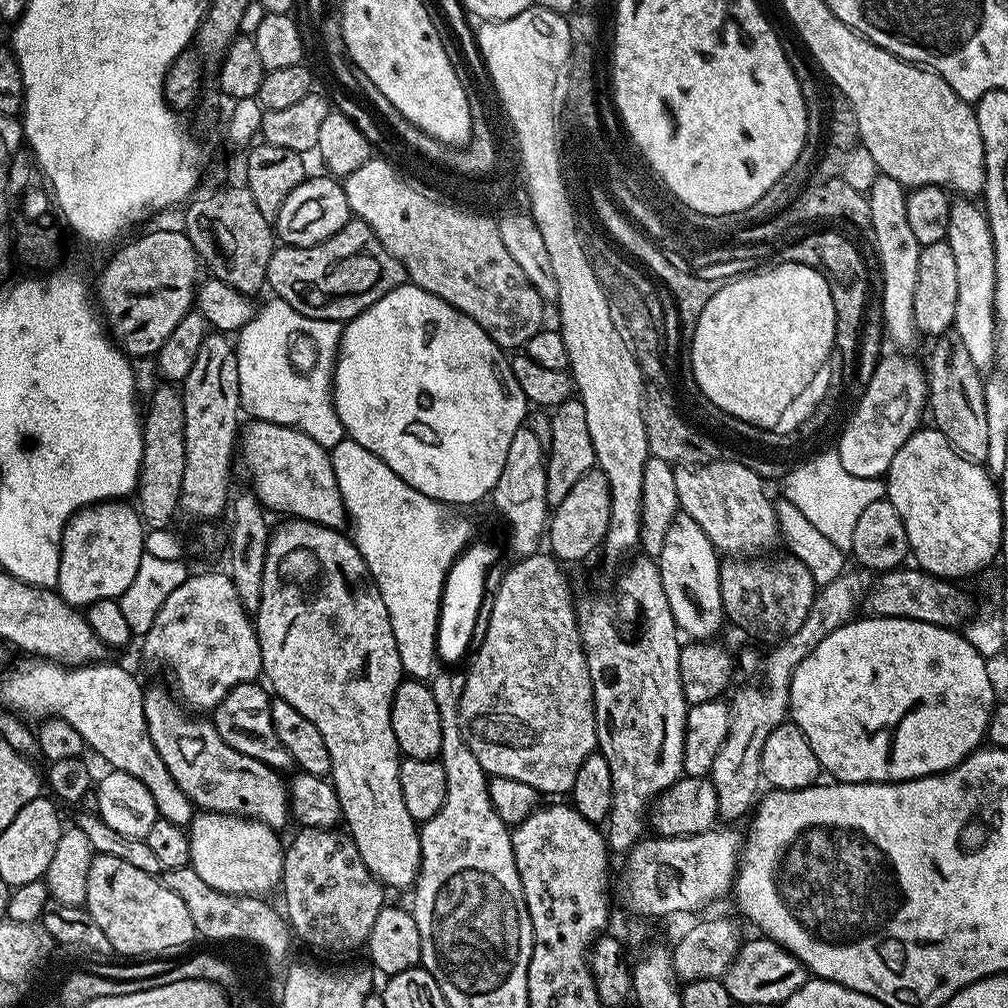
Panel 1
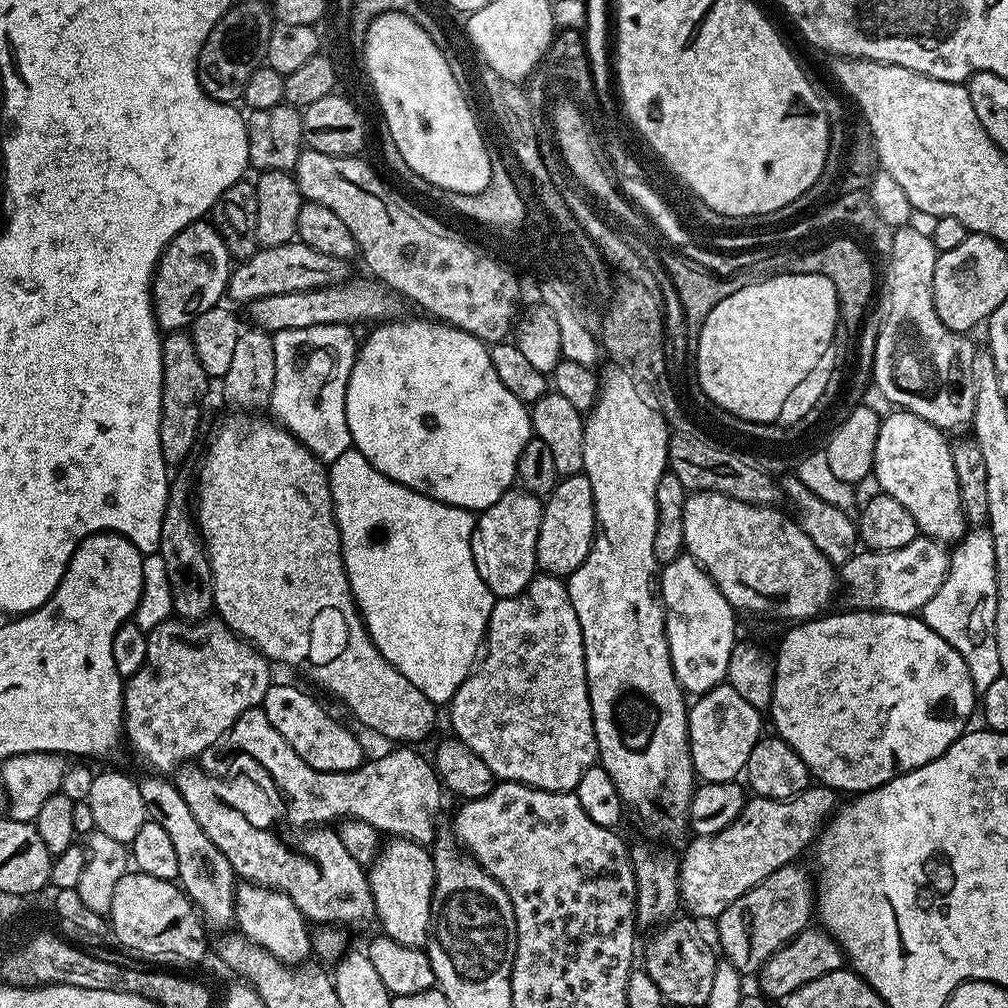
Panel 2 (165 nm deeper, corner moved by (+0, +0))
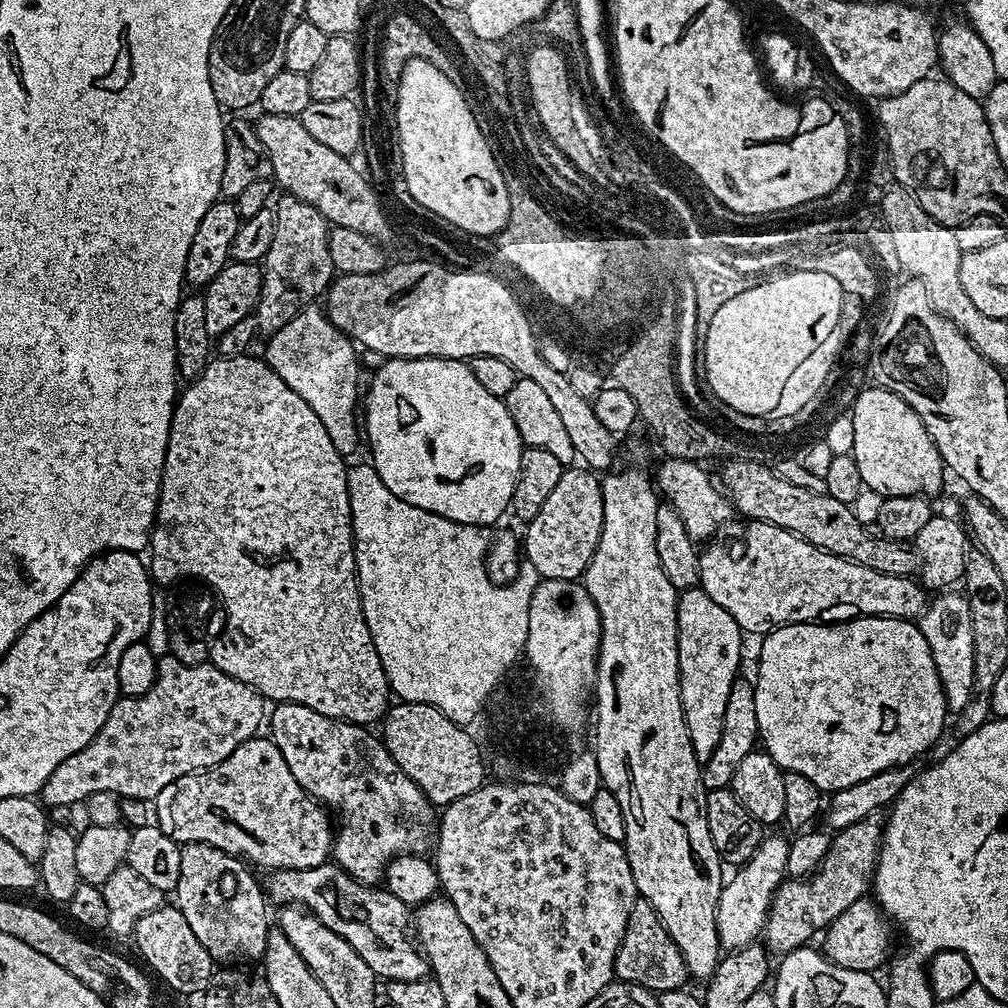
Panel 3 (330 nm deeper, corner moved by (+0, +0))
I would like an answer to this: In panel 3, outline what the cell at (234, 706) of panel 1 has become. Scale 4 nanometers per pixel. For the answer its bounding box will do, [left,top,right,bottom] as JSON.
[163,734,334,870]

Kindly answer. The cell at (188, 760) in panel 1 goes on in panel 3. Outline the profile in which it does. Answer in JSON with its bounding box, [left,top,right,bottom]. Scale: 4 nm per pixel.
[263,862,430,982]

